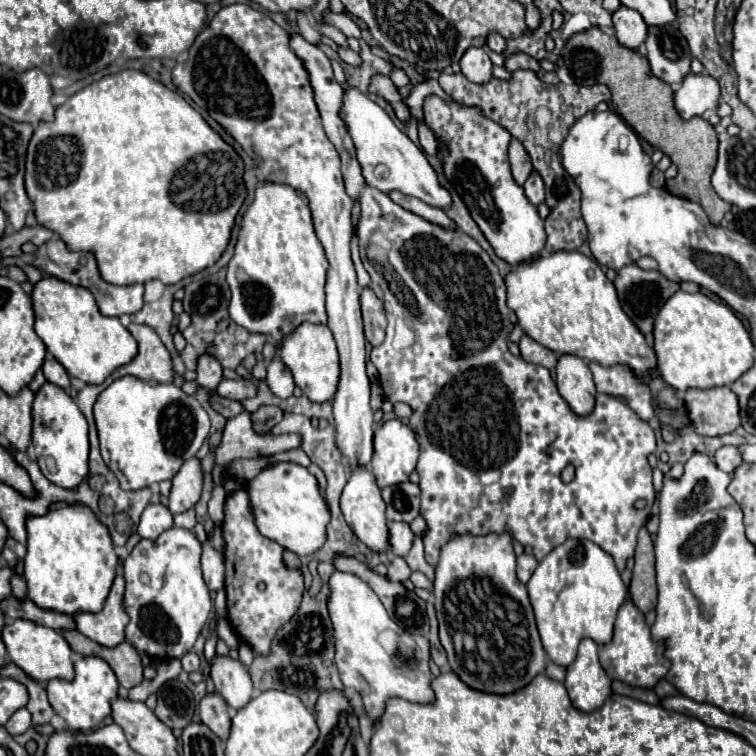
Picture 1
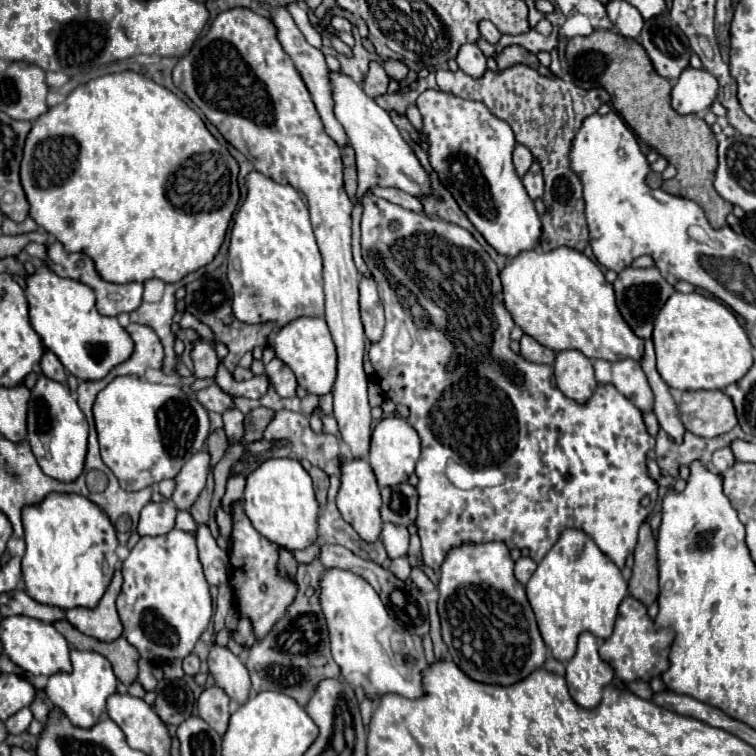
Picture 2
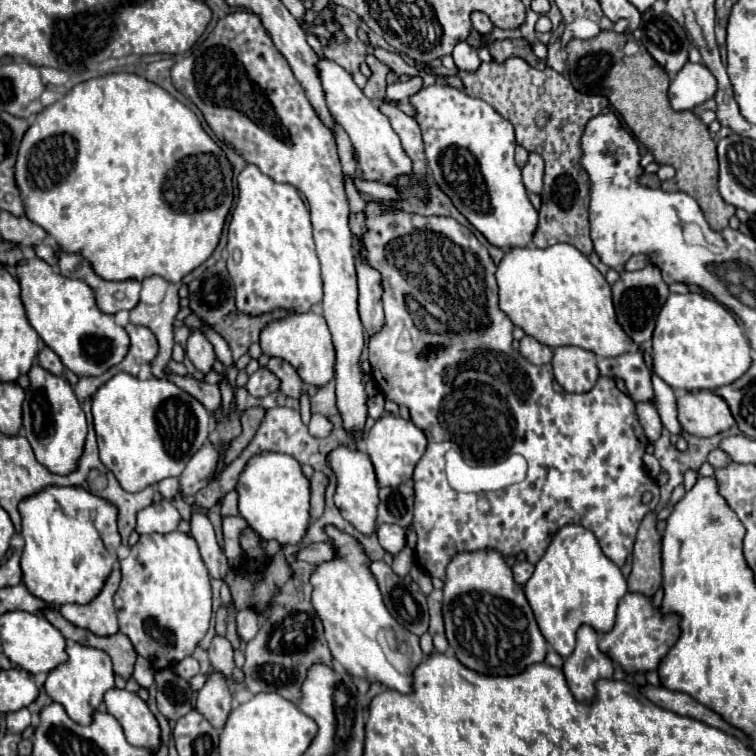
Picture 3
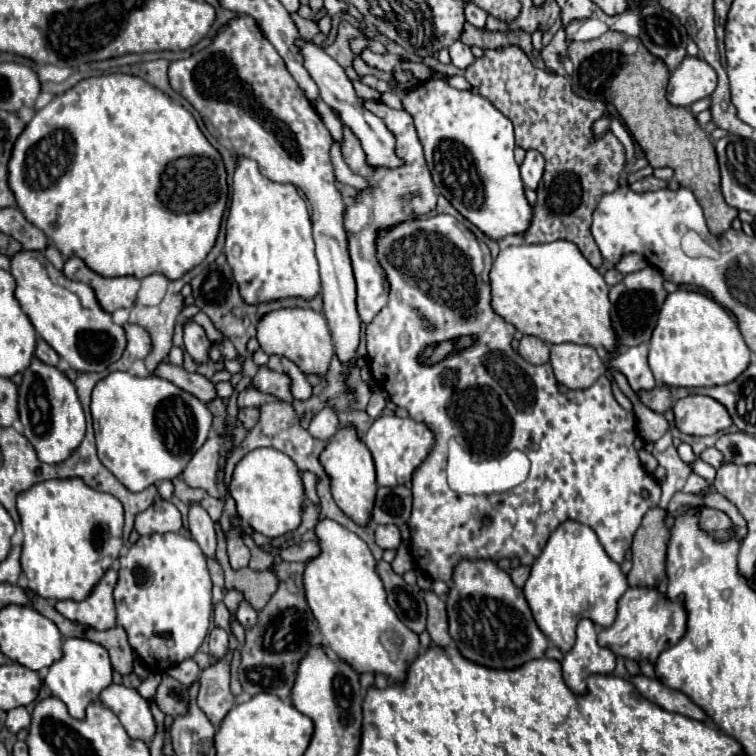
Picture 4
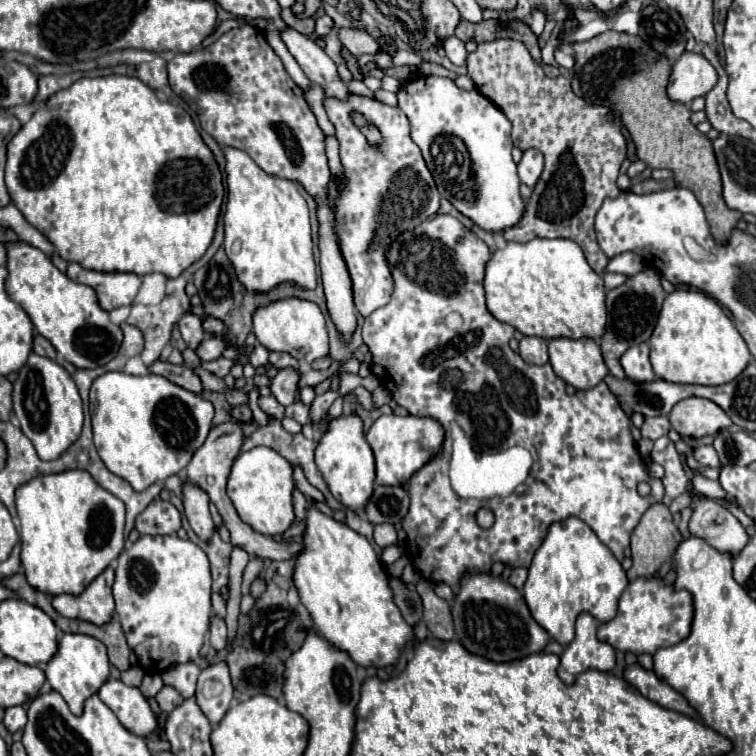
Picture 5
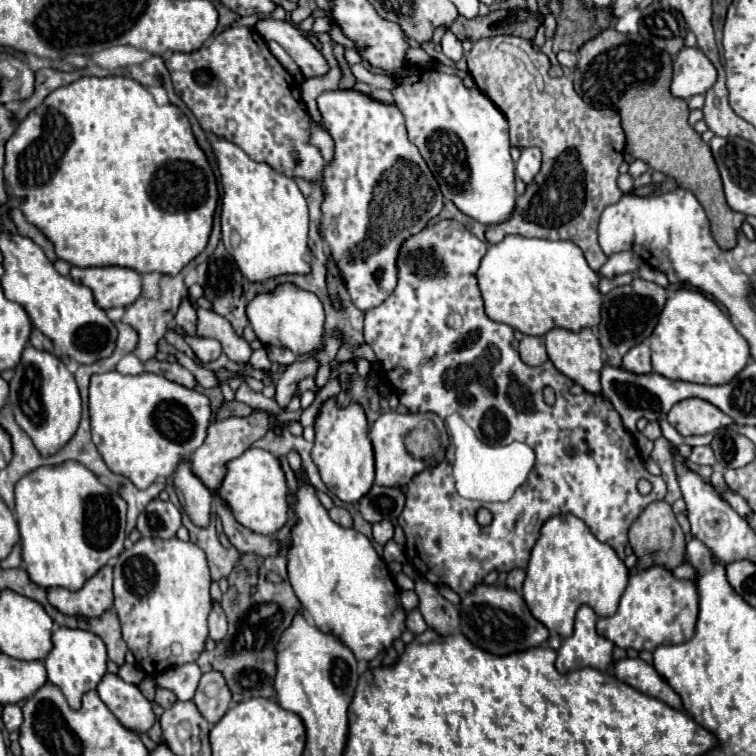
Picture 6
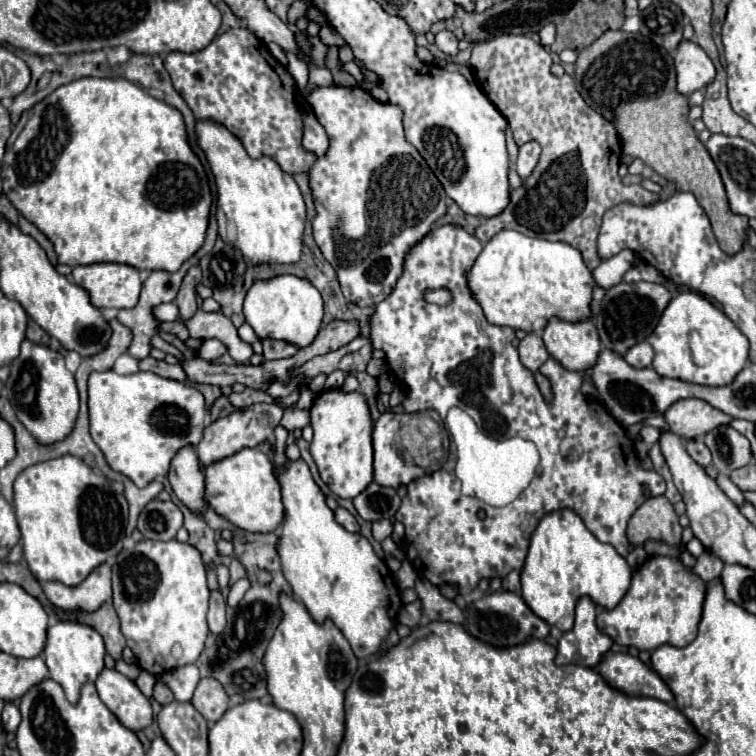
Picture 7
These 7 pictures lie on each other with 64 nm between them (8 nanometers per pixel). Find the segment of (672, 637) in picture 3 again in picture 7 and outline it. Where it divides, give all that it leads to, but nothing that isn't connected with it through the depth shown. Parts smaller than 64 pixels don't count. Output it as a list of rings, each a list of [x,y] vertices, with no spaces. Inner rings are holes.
[[[654,556],[634,572],[632,584],[622,602],[614,610],[602,610],[598,614],[598,628],[620,646],[634,646],[648,652],[662,644],[682,648],[696,638],[704,594],[704,582],[690,574],[680,560],[672,556]]]

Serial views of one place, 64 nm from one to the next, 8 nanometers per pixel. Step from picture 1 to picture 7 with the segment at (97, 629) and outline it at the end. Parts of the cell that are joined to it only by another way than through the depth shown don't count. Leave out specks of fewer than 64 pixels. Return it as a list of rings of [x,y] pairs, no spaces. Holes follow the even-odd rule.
[[[100,564],[82,584],[74,588],[60,582],[44,582],[42,590],[46,598],[62,610],[96,612],[112,598],[112,568],[108,564]]]

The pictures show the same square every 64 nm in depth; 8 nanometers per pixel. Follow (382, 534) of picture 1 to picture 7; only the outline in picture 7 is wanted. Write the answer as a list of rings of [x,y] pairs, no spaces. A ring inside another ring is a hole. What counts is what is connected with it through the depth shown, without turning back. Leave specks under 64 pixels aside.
[[[342,390],[320,392],[310,408],[314,440],[310,454],[318,466],[320,478],[340,498],[356,498],[372,482],[372,420],[366,398],[358,392],[344,394]]]

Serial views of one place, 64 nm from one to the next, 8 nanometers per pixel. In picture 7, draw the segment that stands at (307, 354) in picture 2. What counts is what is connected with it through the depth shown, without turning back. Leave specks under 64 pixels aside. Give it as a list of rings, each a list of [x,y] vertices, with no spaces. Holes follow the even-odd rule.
[[[276,276],[254,282],[244,300],[244,316],[260,340],[276,338],[292,342],[296,348],[306,348],[316,340],[316,334],[322,328],[324,304],[320,292],[308,280],[296,276]]]

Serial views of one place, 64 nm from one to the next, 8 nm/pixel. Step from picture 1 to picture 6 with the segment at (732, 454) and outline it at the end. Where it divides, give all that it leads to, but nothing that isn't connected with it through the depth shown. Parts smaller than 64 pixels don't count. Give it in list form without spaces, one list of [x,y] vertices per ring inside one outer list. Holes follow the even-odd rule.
[[[694,446],[690,460],[696,464],[708,464],[708,466],[716,464],[716,458],[714,458],[714,452],[710,446]]]

